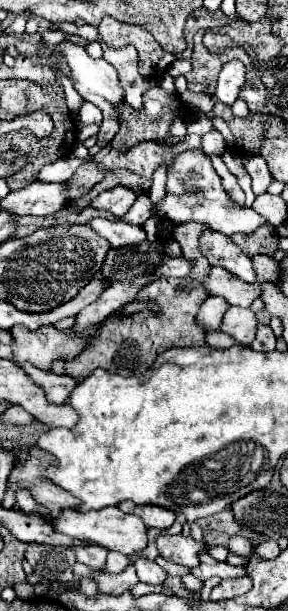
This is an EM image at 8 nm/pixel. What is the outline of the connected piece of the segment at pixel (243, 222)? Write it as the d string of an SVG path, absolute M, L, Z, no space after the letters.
M183 151L173 159L173 167L167 171L167 193L161 203L151 203L147 195L139 195L133 203L133 207L119 219L121 223L131 223L131 225L143 225L151 217L161 217L173 223L187 223L187 221L197 221L207 225L213 231L225 233L225 235L235 235L235 233L253 233L267 221L255 213L249 207L237 205L231 201L227 191L221 185L221 177L215 173L211 159L201 151Z

